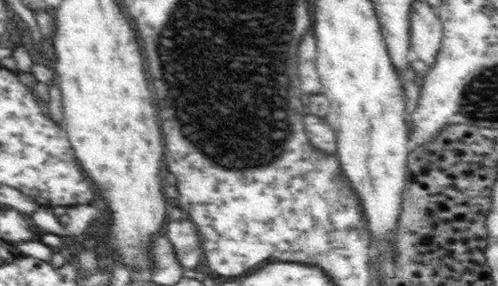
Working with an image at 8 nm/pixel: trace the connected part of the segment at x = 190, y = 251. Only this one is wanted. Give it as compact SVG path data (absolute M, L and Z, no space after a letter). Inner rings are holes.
M189 218L168 220L165 228L167 228L165 237L169 239L169 243L173 243L175 257L179 259L177 263L181 263L185 269L194 269L203 258L201 239L199 239L195 223Z

